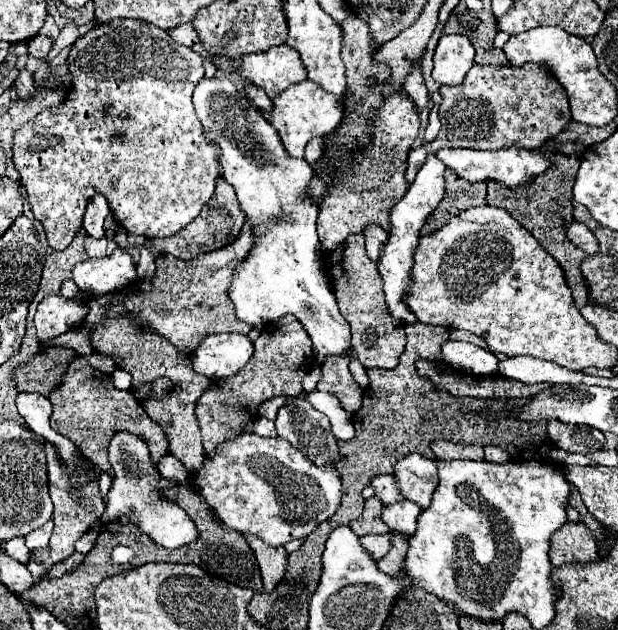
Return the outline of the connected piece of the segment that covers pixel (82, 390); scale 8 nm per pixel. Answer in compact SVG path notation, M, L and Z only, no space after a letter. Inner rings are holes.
M82 356L74 358L68 372L62 376L60 388L50 394L50 402L54 404L50 426L56 432L60 432L62 436L70 438L74 444L78 444L78 450L94 466L98 466L102 472L110 474L110 478L114 478L114 472L108 462L108 444L110 444L110 438L114 432L128 430L130 434L148 442L150 460L154 464L168 452L168 440L166 440L162 428L154 420L150 420L150 416L136 402L134 394L130 390L114 388L110 376L90 368L90 364Z

